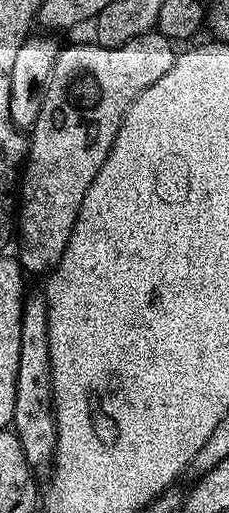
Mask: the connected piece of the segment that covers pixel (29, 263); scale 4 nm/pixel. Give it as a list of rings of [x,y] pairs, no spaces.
[[[158,31],[112,49],[90,44],[60,48],[41,115],[37,115],[37,123],[29,130],[21,196],[17,201],[17,260],[28,274],[47,275],[61,263],[85,191],[97,179],[97,171],[101,171],[129,107],[141,91],[153,87],[173,67],[177,56],[176,46]]]

